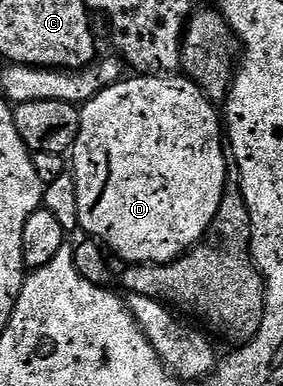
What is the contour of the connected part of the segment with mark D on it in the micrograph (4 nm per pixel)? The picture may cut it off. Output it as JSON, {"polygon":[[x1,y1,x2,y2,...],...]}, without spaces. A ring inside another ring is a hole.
{"polygon":[[132,75,132,78,121,79,116,84,111,85,109,89,103,89,94,99,84,102,80,109,80,130,78,131,78,139,73,143,70,150,70,172,73,177,76,178,76,186,78,187,78,219,80,220,80,229,83,230,89,238,95,239,101,246,113,249,118,256,121,257,121,262,129,265,163,265,168,261,176,261,183,253,188,252,189,249,195,247,195,245,204,237,204,234,209,229,213,228,216,216,220,213,220,204,224,201,224,184,228,181,228,165,230,169,230,161,226,156,226,141,222,136,222,117,216,114,217,106,213,102,209,101,208,97,202,92,192,81,189,81,187,77,183,75]]}

